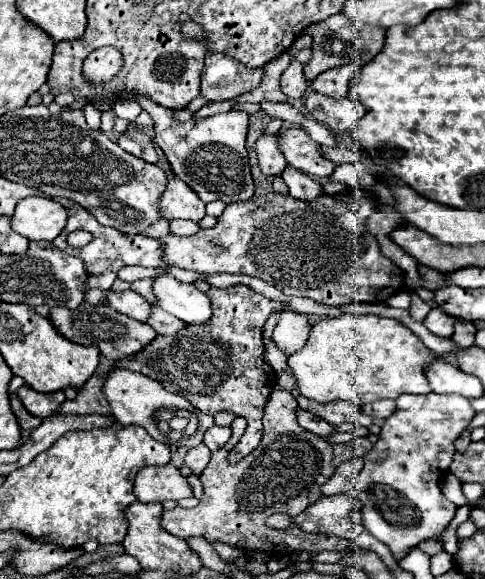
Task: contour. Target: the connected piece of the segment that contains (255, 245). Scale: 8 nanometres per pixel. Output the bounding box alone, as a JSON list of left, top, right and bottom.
[54,189,404,307]

